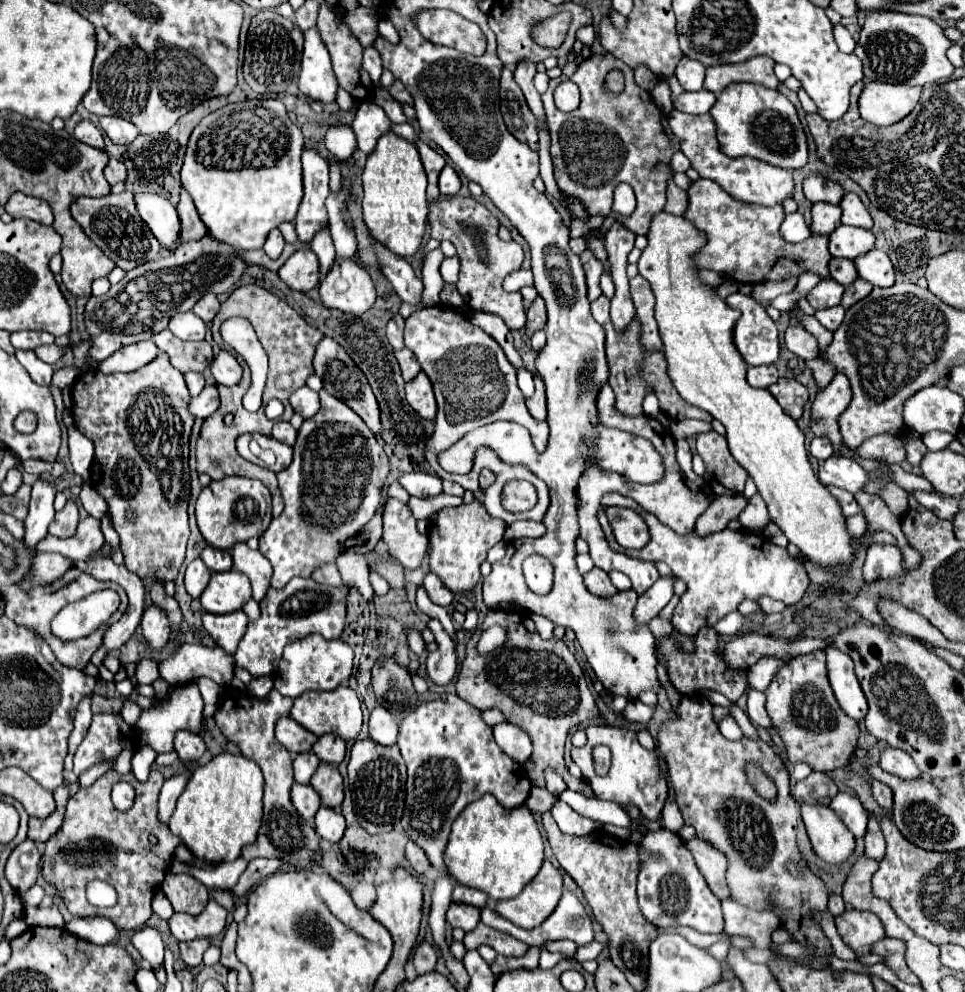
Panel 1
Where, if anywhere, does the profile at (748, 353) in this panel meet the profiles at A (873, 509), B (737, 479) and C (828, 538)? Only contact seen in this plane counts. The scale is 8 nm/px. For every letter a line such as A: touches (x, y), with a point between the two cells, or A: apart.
A: apart
B: apart
C: touches (733, 331)

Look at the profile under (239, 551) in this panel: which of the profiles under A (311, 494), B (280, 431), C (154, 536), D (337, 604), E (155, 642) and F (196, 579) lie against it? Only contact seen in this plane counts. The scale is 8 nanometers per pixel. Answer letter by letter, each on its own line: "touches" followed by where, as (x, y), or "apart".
A: touches (270, 565)
B: apart
C: apart
D: touches (265, 594)
E: apart
F: apart

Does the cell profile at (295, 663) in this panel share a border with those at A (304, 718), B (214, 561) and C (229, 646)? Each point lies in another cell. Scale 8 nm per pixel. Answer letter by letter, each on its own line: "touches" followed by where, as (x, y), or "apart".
A: touches (320, 690)
B: apart
C: apart

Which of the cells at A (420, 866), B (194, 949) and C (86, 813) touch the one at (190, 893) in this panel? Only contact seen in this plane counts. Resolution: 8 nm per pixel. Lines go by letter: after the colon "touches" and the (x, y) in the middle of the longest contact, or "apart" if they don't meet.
A: apart
B: apart
C: touches (163, 881)

